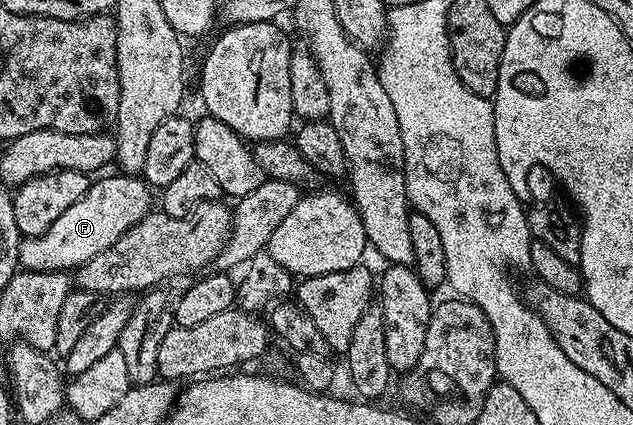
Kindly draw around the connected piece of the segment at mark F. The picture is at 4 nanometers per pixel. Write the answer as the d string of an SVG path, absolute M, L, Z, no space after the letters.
M114 173L114 178L101 178L87 188L87 192L47 232L38 238L22 237L17 260L21 270L64 270L76 271L91 256L99 256L103 248L111 248L123 232L139 224L149 213L150 187L140 177Z

